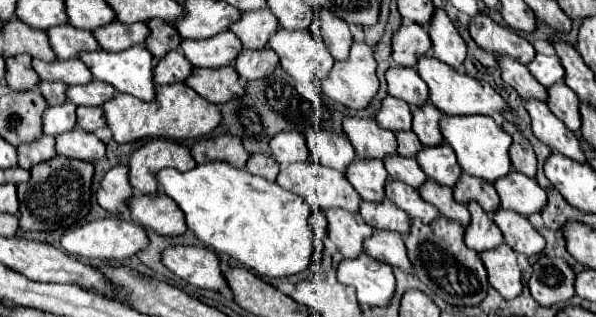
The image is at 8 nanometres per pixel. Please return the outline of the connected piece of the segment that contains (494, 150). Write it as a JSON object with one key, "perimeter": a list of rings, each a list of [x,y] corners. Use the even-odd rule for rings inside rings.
{"perimeter":[[[447,115],[441,121],[441,133],[443,133],[445,141],[453,147],[463,173],[475,175],[489,183],[495,183],[497,179],[509,175],[509,171],[513,169],[511,159],[509,159],[511,137],[501,127],[497,127],[497,123],[491,117],[487,117],[487,115],[449,117]]]}

